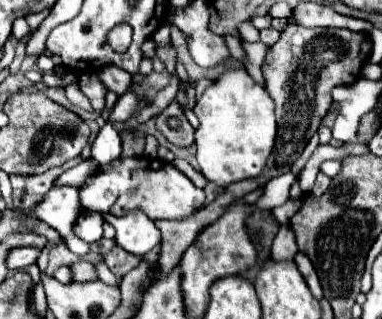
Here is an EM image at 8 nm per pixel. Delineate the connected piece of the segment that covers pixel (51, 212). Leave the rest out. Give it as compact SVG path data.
M71 186L63 188L51 188L39 208L29 208L37 218L47 222L51 228L55 228L66 246L73 253L87 253L90 246L72 231L73 224L78 215L83 212L83 206L79 202L79 190Z

